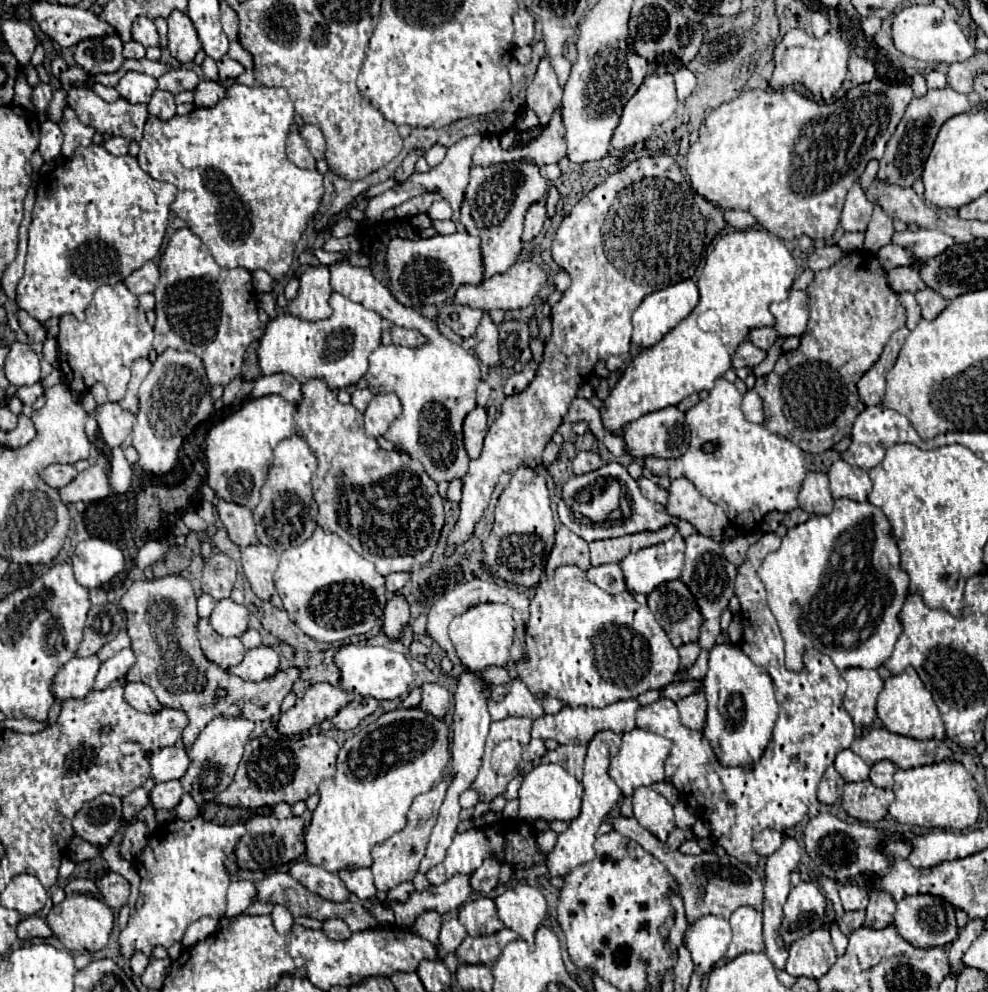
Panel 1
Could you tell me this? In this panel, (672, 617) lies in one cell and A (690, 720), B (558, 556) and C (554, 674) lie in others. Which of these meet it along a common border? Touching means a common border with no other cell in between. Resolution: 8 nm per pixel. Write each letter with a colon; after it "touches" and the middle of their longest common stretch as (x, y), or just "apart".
A: apart
B: apart
C: touches (661, 626)

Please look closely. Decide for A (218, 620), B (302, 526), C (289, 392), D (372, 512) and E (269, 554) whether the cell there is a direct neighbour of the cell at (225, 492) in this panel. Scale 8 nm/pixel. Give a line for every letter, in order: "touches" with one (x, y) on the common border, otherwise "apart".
A: apart
B: touches (269, 468)
C: touches (276, 394)
D: touches (294, 419)
E: apart

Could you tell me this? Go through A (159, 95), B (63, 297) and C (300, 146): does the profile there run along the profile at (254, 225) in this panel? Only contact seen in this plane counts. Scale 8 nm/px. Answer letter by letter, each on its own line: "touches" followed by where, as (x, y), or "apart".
A: touches (161, 118)
B: touches (160, 180)
C: touches (292, 161)

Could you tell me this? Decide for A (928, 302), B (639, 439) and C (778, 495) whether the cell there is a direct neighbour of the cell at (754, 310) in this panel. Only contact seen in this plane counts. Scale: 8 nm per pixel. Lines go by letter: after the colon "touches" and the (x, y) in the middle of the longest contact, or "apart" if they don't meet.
A: apart
B: touches (644, 415)
C: touches (714, 382)

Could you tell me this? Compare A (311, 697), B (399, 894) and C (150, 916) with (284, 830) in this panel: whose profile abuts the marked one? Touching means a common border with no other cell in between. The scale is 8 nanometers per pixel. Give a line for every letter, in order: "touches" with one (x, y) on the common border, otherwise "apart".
A: apart
B: apart
C: touches (239, 838)

